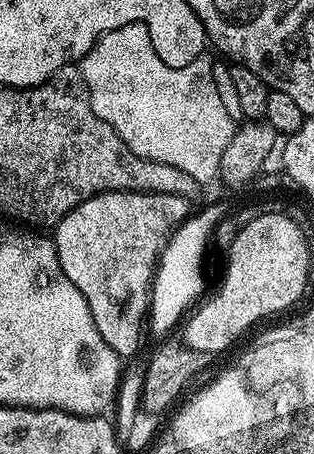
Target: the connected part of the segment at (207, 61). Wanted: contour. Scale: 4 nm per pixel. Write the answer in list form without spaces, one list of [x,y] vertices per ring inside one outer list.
[[[128,24],[100,36],[88,54],[81,57],[79,67],[89,87],[95,114],[115,129],[135,155],[177,168],[182,177],[188,179],[190,176],[193,180],[213,180],[218,179],[221,159],[235,131],[235,123],[227,114],[212,78],[213,60],[212,55],[202,54],[195,58],[195,62],[182,68],[167,66],[153,48],[153,35],[149,33],[149,27],[145,24]]]

